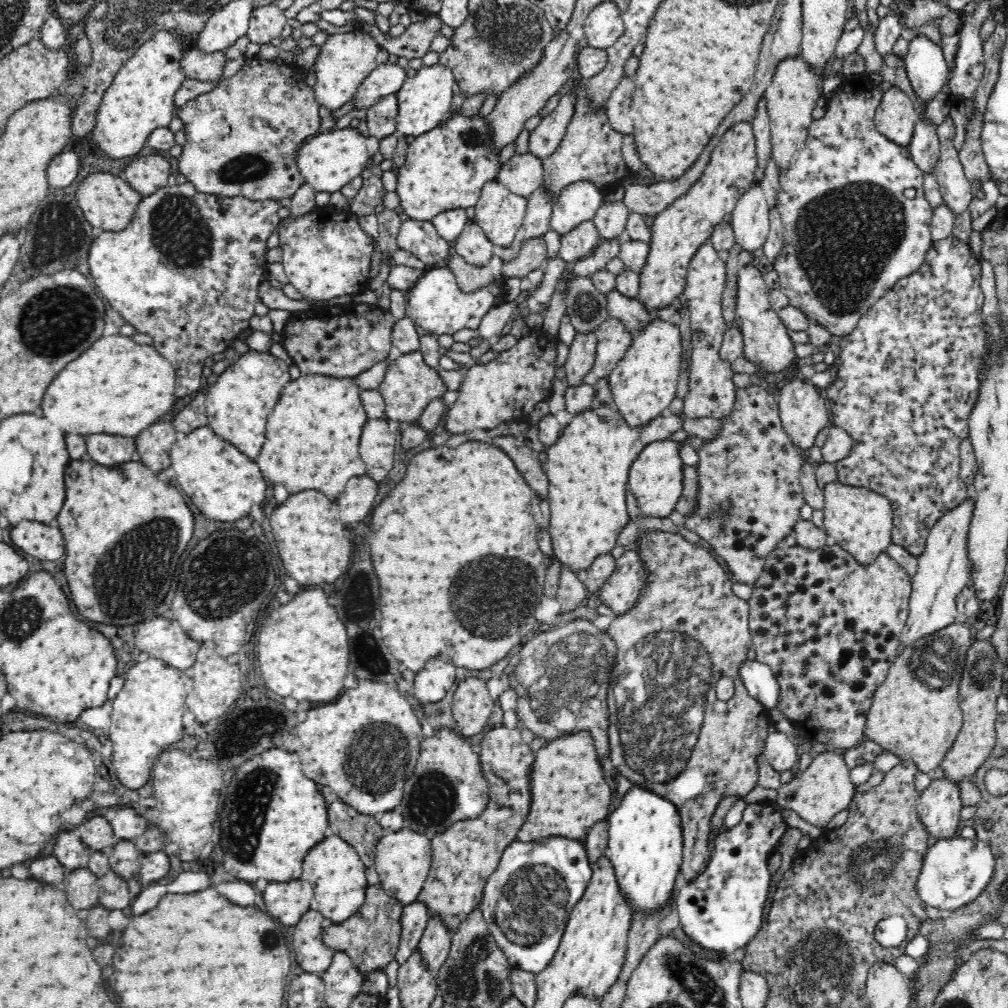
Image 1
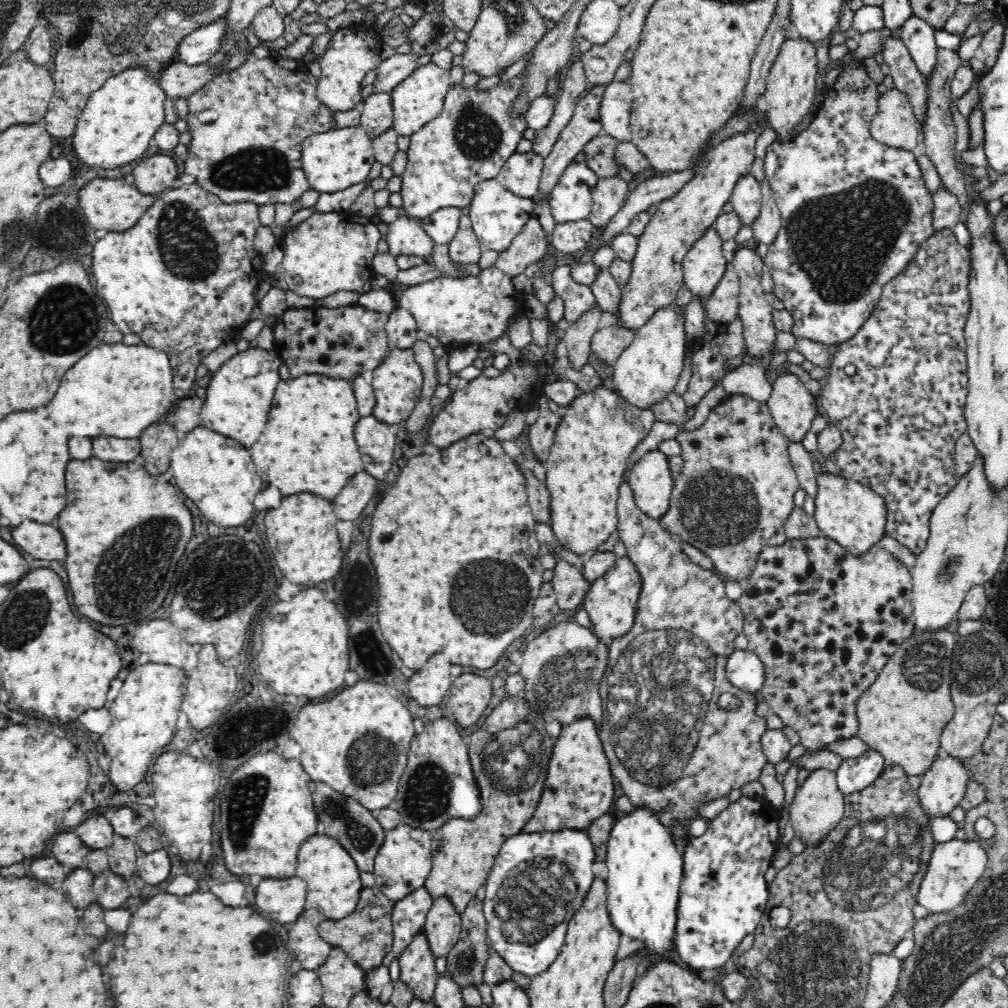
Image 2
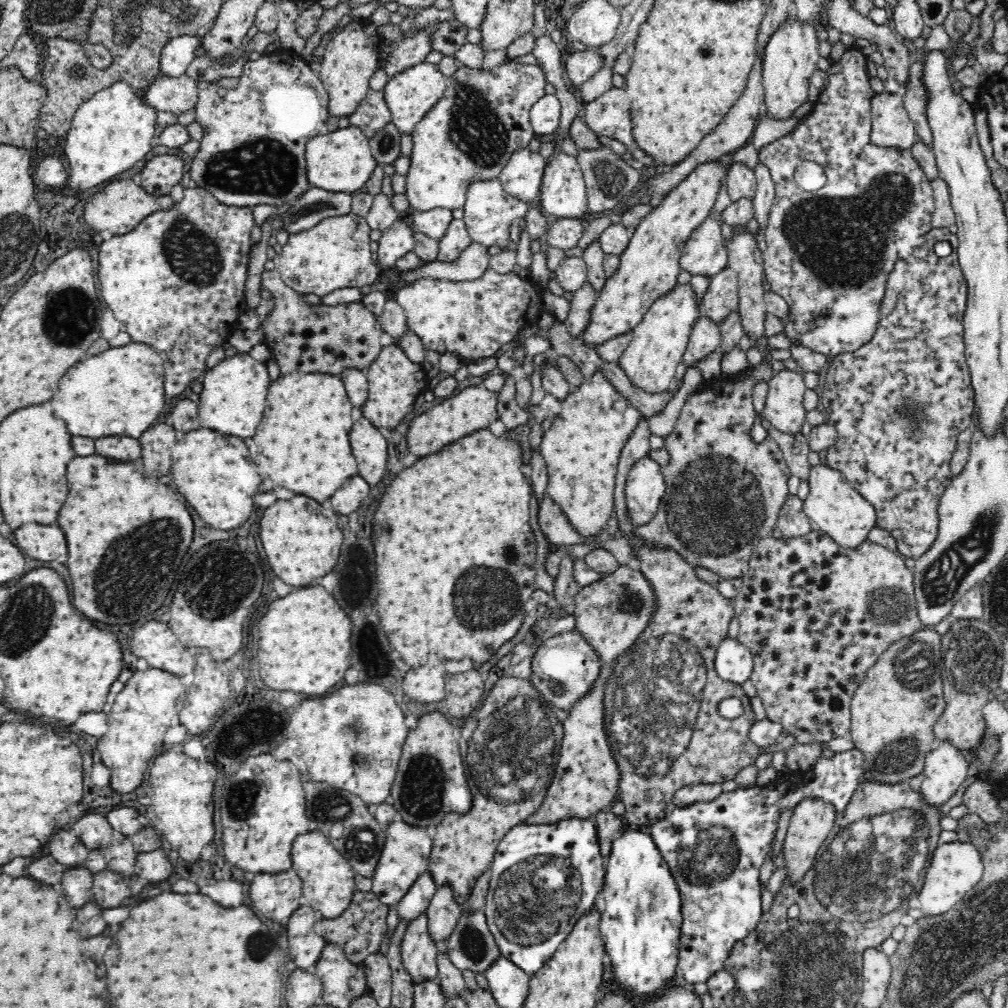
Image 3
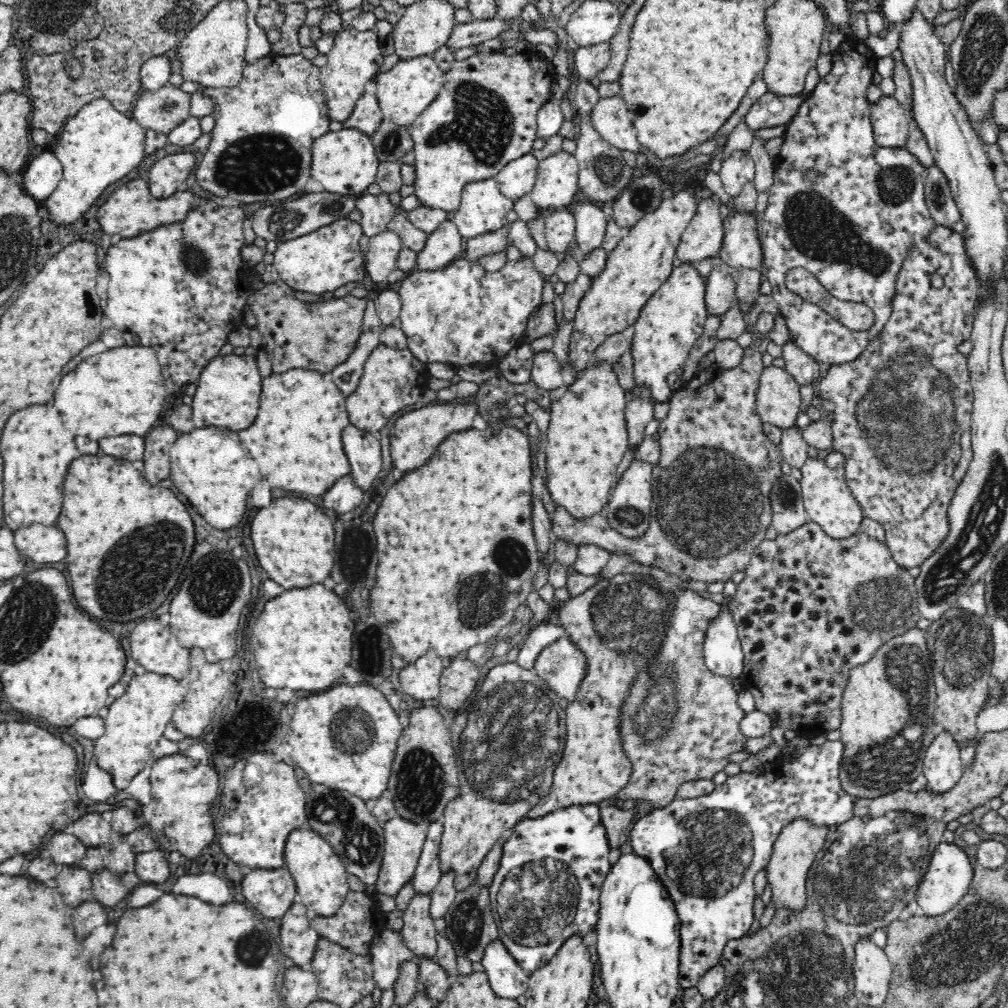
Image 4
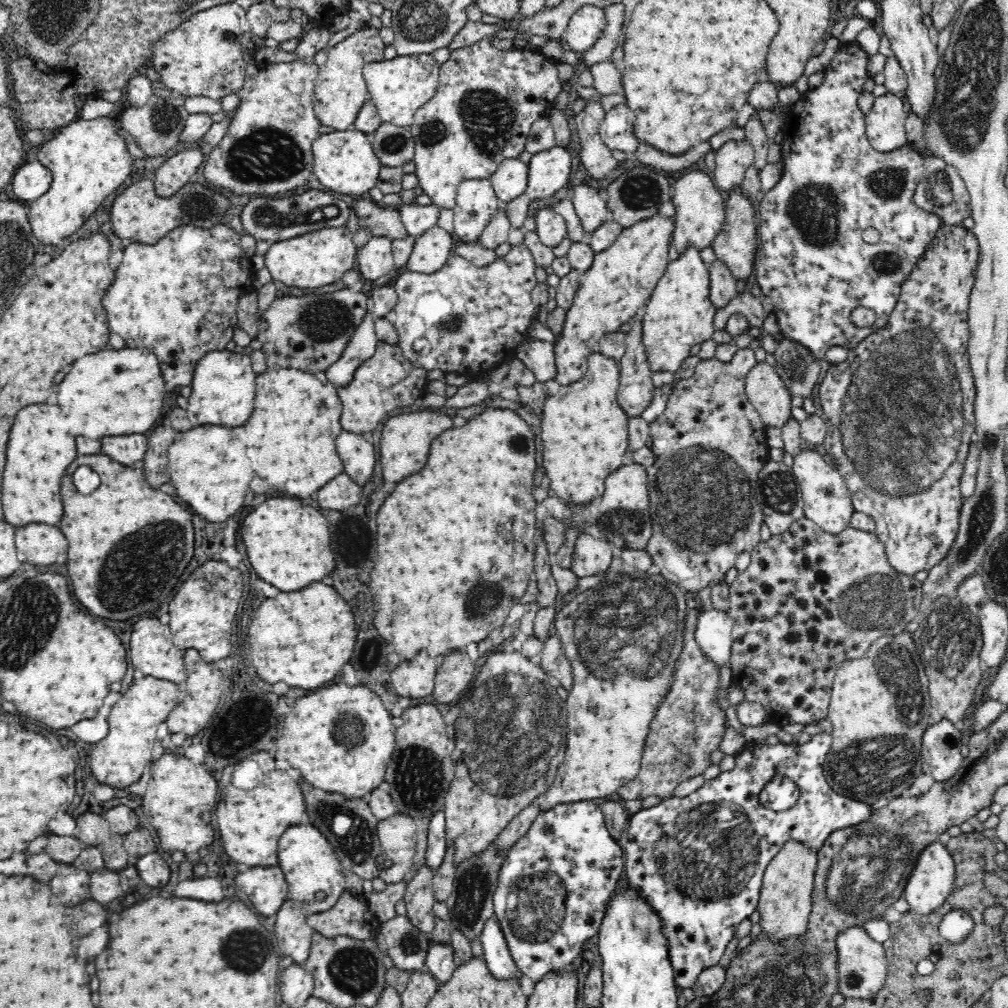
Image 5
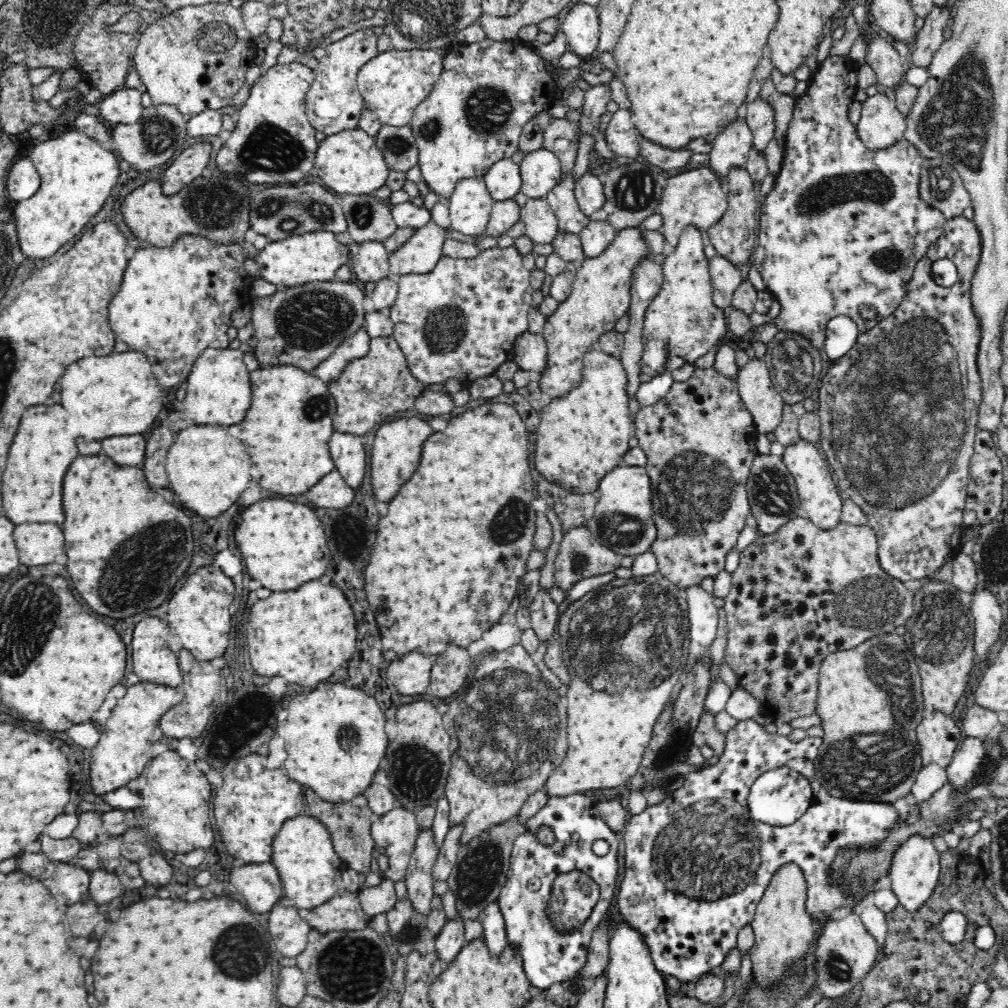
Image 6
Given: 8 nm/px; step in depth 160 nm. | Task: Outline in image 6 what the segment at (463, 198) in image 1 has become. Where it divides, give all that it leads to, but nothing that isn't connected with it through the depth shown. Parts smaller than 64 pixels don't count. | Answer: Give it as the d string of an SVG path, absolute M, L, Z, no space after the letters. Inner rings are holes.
M517 36L510 40L484 38L464 44L450 54L444 53L444 72L434 84L430 95L415 109L411 128L415 134L423 181L442 201L449 198L455 185L469 177L482 178L491 164L510 159L519 148L523 128L540 112L552 108L555 100L554 74L551 64L536 54L532 44Z

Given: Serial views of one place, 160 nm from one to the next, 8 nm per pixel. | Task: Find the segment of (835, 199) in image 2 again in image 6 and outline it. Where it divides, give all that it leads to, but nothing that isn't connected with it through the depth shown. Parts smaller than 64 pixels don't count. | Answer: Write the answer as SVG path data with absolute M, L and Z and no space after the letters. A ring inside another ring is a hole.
M829 56L820 64L817 71L812 74L808 80L809 85L796 100L795 112L788 126L788 132L785 136L785 146L783 149L784 160L778 176L774 179L775 184L772 191L765 200L759 199L760 219L758 226L757 244L752 254L752 262L760 272L767 290L775 293L775 296L781 303L780 314L774 319L779 331L792 331L802 334L818 349L824 346L824 338L828 321L835 316L847 316L851 318L860 333L866 333L871 330L877 322L882 322L892 314L904 298L907 291L907 284L912 278L916 263L927 253L928 247L934 244L934 241L942 234L945 216L941 210L930 206L920 197L920 178L925 158L920 151L908 140L902 138L896 144L888 148L883 148L871 152L864 146L864 143L858 137L857 128L851 124L848 119L848 112L854 101L857 91L857 75L859 65L854 63L850 58L842 56ZM862 304L872 304L876 307L876 320L862 319L858 313L858 306Z

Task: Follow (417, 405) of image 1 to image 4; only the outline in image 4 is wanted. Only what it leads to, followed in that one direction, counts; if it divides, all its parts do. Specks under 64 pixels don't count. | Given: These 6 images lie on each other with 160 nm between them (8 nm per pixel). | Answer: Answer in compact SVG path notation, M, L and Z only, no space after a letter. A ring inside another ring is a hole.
M381 342L366 359L356 390L345 396L352 426L370 432L384 428L404 406L410 406L421 398L430 377L426 363L416 359L408 348L390 348Z

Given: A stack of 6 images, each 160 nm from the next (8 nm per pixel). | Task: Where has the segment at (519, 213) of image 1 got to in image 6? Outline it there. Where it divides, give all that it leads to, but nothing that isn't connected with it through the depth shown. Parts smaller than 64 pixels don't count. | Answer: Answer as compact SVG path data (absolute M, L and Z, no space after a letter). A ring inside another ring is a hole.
M482 178L460 180L445 202L451 228L468 236L484 236L494 200Z

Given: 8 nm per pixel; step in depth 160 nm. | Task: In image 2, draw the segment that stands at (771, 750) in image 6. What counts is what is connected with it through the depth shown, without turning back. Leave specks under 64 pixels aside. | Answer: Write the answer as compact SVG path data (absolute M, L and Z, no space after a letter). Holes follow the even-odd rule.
M868 749L855 758L844 758L834 770L836 785L846 796L870 786L884 770L884 757L875 750ZM765 795L763 796L741 796L739 800L736 802L731 802L731 804L722 812L718 812L718 816L714 816L712 819L708 819L706 831L698 837L694 837L693 835L684 834L684 836L673 836L674 845L678 847L680 850L680 855L682 855L682 870L684 874L682 874L682 880L679 890L679 901L677 908L677 923L675 926L675 938L673 940L673 944L675 944L676 952L678 952L680 960L686 964L687 968L690 970L694 970L694 972L699 973L703 970L712 970L716 968L722 968L728 959L734 954L734 950L738 948L740 942L742 942L743 938L746 938L748 934L752 934L754 930L756 930L756 926L758 926L758 922L760 922L760 918L762 918L762 914L764 914L764 910L766 910L766 902L769 897L769 886L764 879L764 874L766 874L766 870L770 868L772 856L774 856L774 852L779 847L779 837L778 837L778 819L779 814L778 811L771 807L770 804L766 804L767 801L765 799Z

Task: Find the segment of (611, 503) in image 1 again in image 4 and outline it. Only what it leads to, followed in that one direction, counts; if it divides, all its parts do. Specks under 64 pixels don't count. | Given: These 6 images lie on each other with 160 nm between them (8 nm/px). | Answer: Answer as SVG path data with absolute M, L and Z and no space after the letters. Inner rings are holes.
M593 360L591 364L581 374L579 374L578 378L576 378L571 385L567 386L567 390L564 394L553 399L547 408L550 411L551 416L546 430L546 438L548 438L548 446L546 446L546 468L548 468L547 487L555 504L558 507L565 508L576 518L588 518L588 516L596 515L596 512L600 512L600 509L605 507L610 498L612 485L614 485L617 480L616 470L618 470L618 466L620 466L620 462L622 462L622 456L624 456L624 452L628 450L629 446L626 417L624 416L624 392L618 383L616 373L614 373L612 366L612 363L606 362L605 360Z

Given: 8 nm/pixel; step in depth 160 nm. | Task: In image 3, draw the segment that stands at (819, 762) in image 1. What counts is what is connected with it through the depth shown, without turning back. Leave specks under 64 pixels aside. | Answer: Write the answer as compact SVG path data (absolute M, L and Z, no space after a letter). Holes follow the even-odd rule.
M814 797L810 800L804 800L796 806L788 823L785 839L783 842L782 856L784 861L784 868L786 870L785 882L788 885L798 884L805 875L813 867L816 856L822 844L829 838L829 832L834 826L836 818L836 811L830 804L823 804Z

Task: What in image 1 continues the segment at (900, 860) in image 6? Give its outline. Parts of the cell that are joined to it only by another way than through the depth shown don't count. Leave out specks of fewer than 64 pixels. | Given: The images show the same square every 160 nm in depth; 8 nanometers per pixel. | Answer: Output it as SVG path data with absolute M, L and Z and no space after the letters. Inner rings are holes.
M960 836L940 838L925 854L923 865L918 875L917 893L925 906L937 908L941 913L958 910L974 900L994 874L994 853L987 842Z

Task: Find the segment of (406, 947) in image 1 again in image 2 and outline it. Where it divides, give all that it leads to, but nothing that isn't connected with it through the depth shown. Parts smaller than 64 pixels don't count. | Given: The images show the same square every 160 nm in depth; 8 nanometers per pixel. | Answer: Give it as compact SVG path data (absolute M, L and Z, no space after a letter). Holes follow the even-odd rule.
M420 886L408 896L404 896L402 900L395 901L392 912L392 954L399 957L402 950L412 942L412 938L422 932L426 912L430 910L433 900L427 888Z

